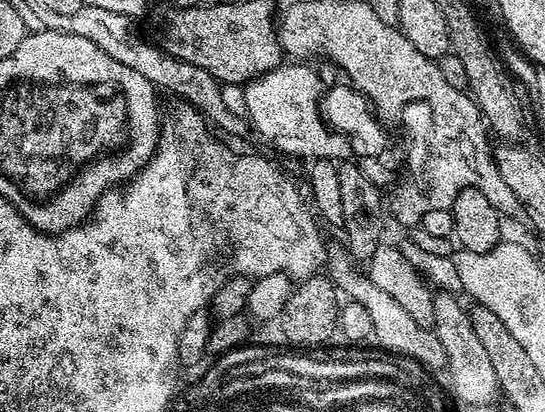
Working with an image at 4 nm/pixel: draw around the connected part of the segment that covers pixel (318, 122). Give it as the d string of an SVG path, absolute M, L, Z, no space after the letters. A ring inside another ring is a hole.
M282 63L244 86L243 109L249 112L248 124L252 128L254 125L258 135L281 153L306 159L348 158L350 139L344 133L334 132L321 117L322 94L323 86L313 65Z

